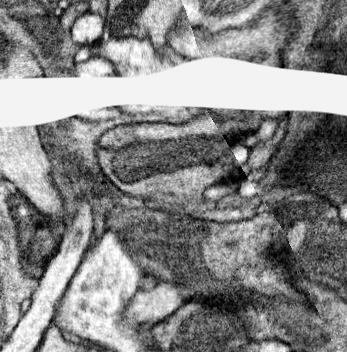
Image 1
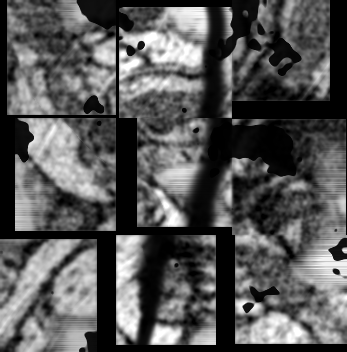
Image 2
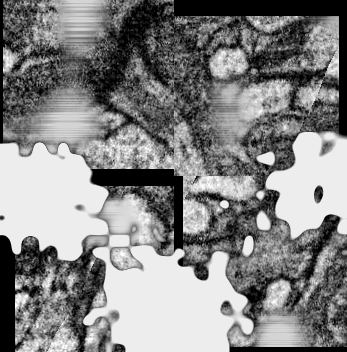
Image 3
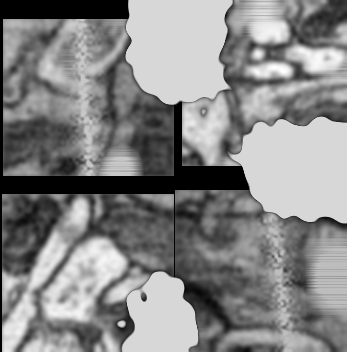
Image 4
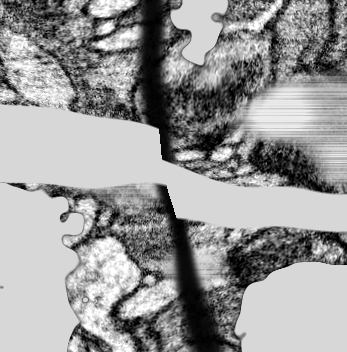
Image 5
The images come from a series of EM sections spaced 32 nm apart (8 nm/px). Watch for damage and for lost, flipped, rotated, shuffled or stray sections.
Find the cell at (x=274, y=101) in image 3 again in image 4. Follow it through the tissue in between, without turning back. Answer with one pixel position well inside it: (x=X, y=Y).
(x=273, y=71)

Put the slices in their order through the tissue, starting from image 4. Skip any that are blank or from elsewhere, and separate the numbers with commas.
4, 5, 1, 2, 3

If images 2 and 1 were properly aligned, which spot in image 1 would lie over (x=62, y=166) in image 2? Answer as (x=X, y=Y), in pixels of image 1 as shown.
(x=40, y=190)

